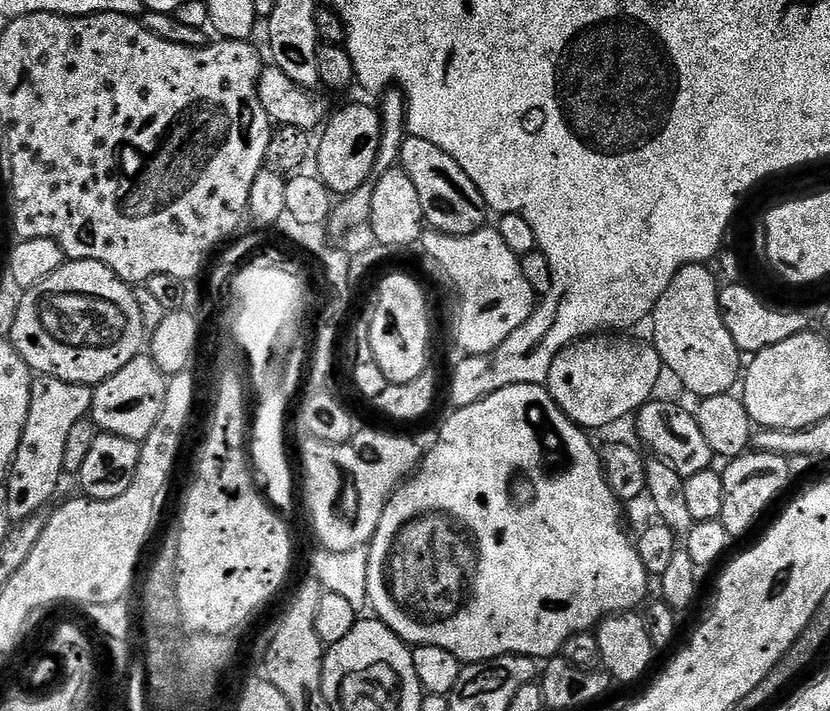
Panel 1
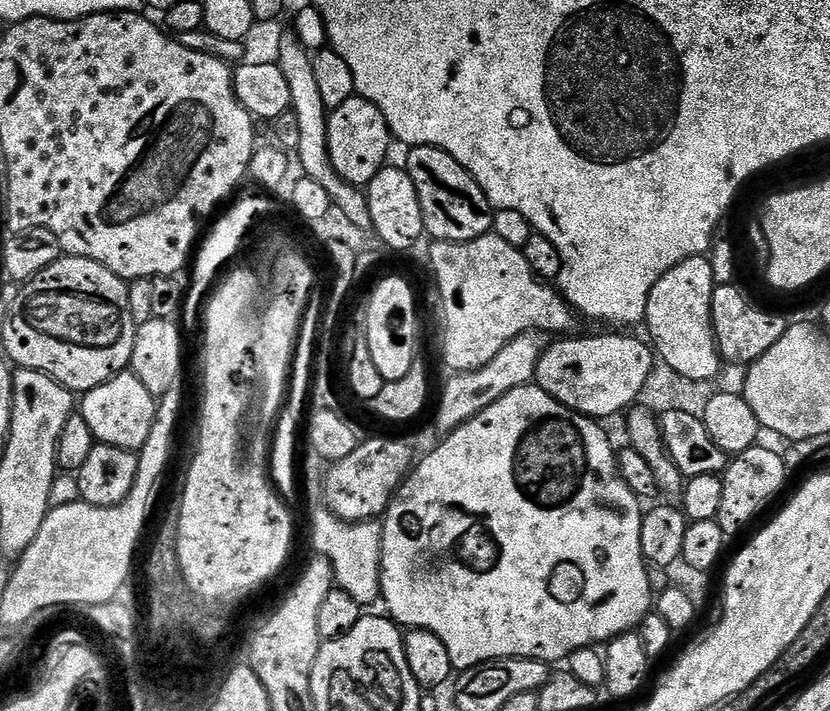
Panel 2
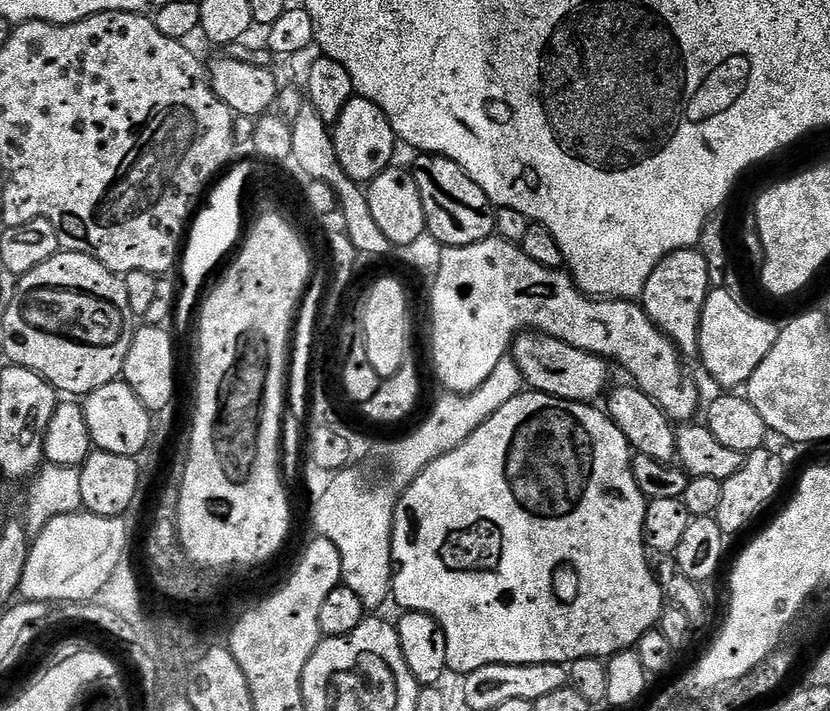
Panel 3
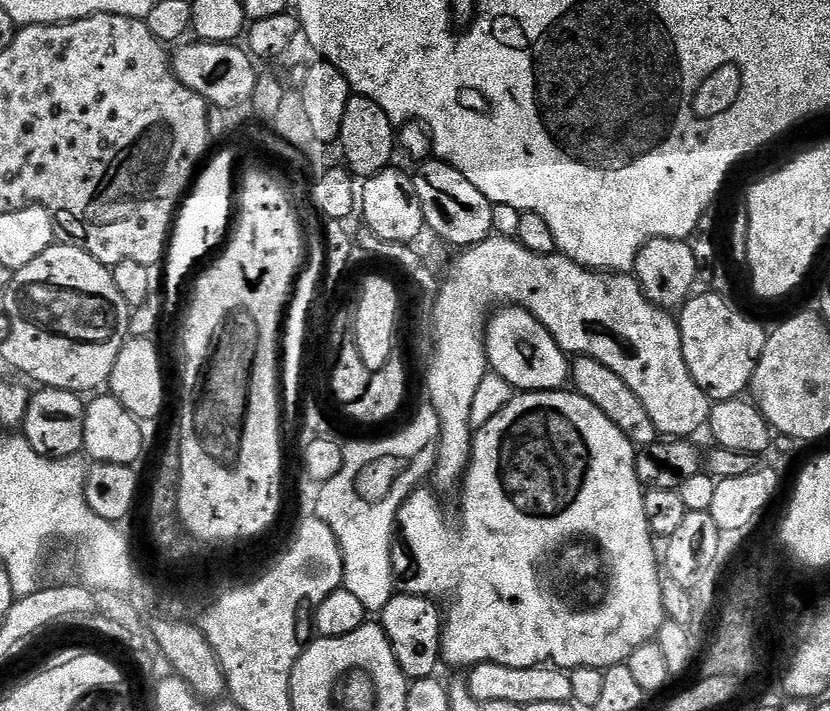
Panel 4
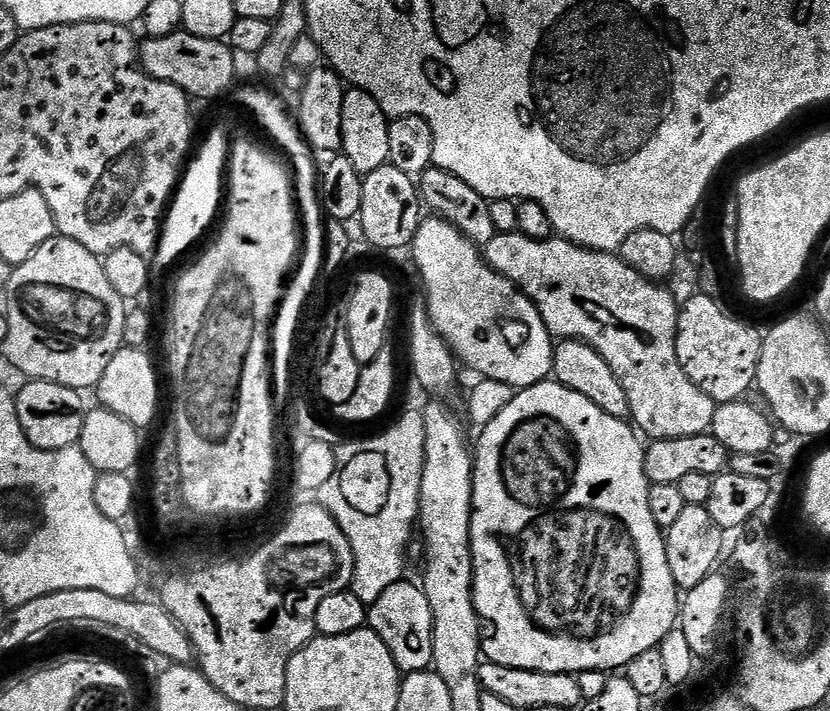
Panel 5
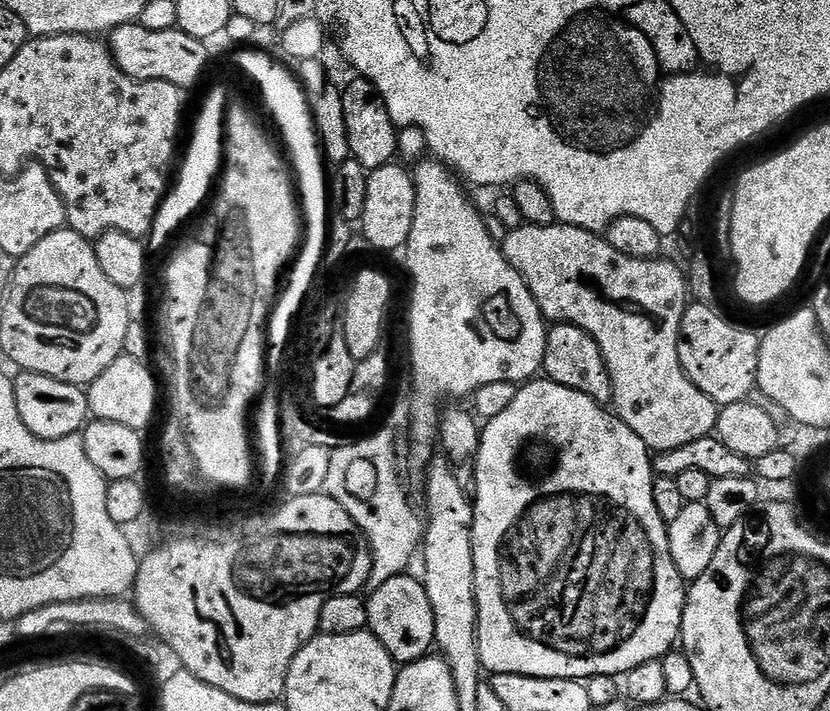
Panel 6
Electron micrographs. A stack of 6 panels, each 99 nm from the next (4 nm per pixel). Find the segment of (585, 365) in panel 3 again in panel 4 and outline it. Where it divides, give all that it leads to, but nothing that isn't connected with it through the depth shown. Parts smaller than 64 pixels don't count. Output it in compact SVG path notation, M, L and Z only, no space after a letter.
M501 307L487 321L482 340L488 350L489 369L506 378L506 382L510 382L514 390L554 392L563 389L569 383L569 357L558 346L558 342L554 342L546 326L542 326L542 322L538 322L524 308Z

